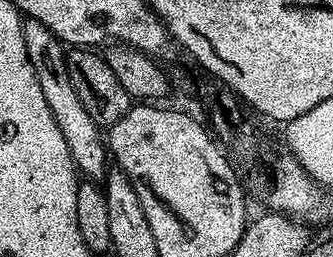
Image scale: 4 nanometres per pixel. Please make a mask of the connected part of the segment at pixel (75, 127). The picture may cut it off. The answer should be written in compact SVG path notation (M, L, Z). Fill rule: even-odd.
M26 18L22 31L32 66L40 80L40 88L44 91L44 100L48 100L48 108L52 108L56 124L60 124L60 132L64 132L64 144L68 144L68 152L72 152L74 169L86 180L105 179L112 166L108 142L103 127L88 116L84 104L80 104L80 96L76 96L76 88L72 88L72 80L68 80L67 47L35 18Z

